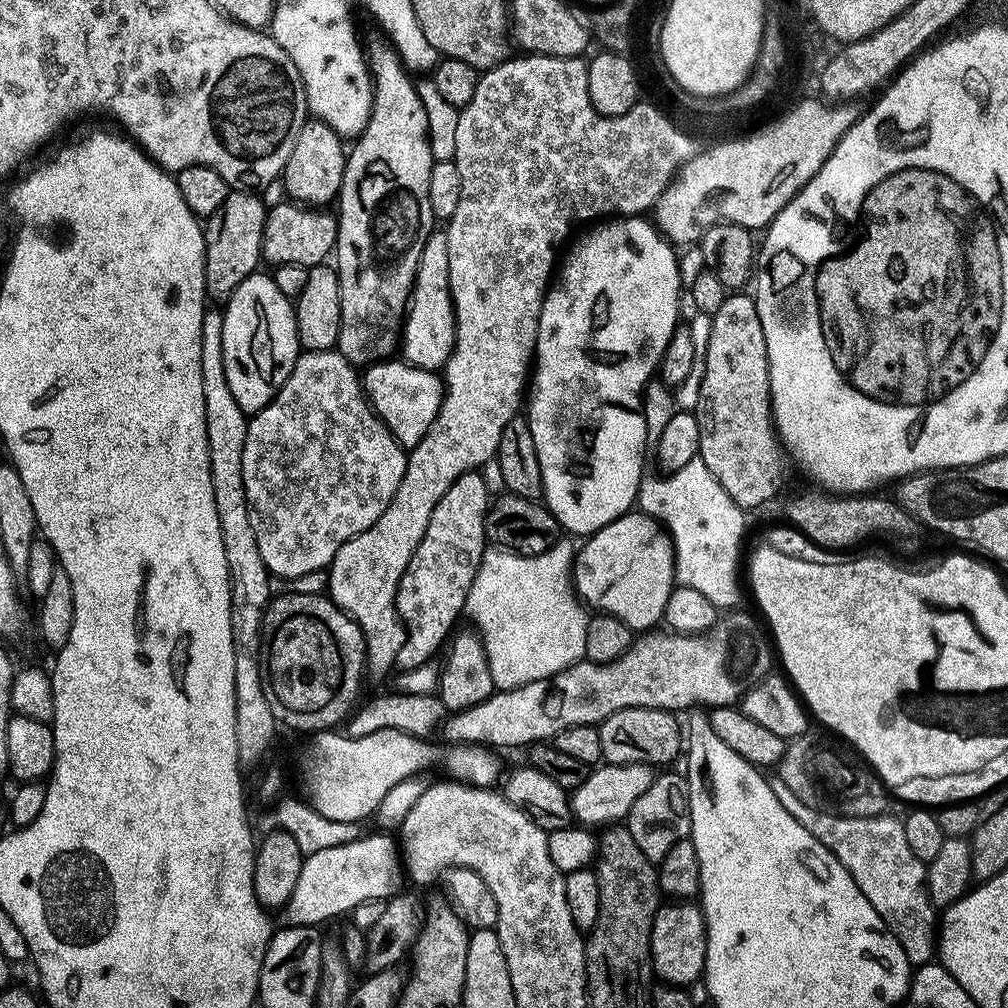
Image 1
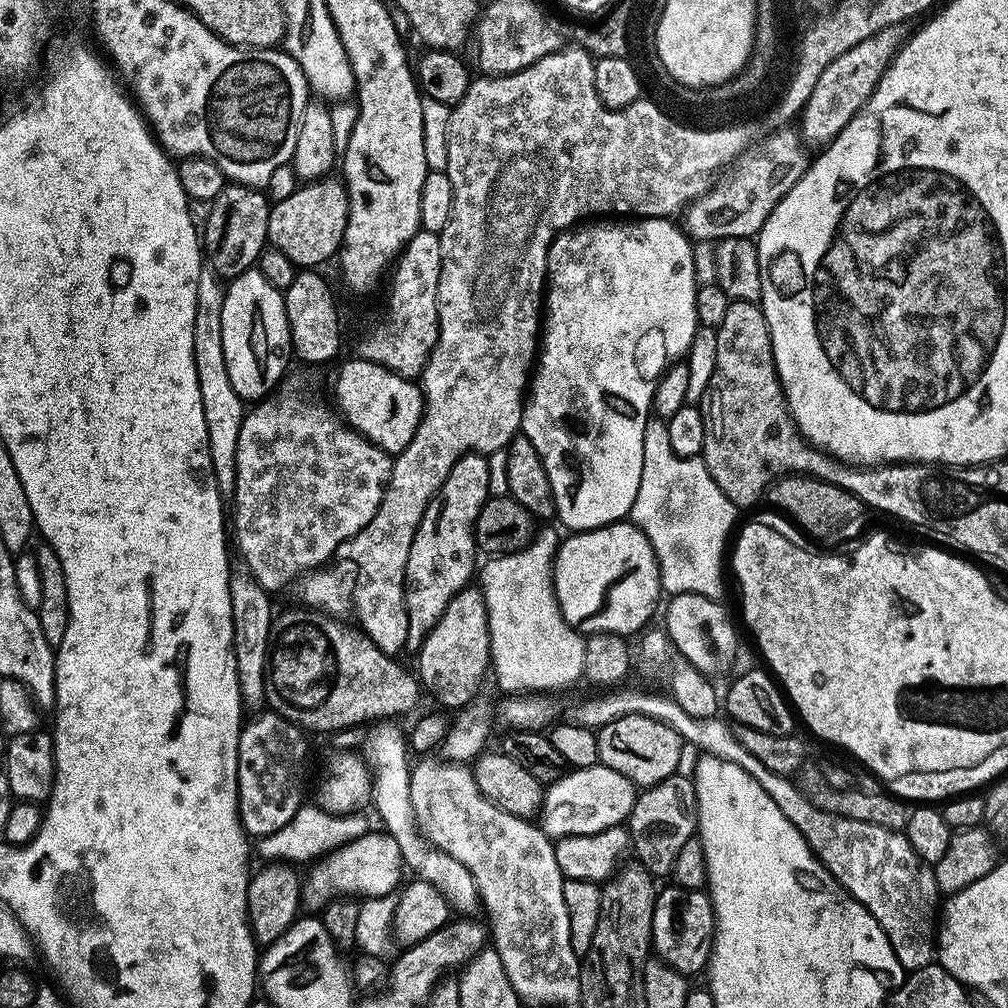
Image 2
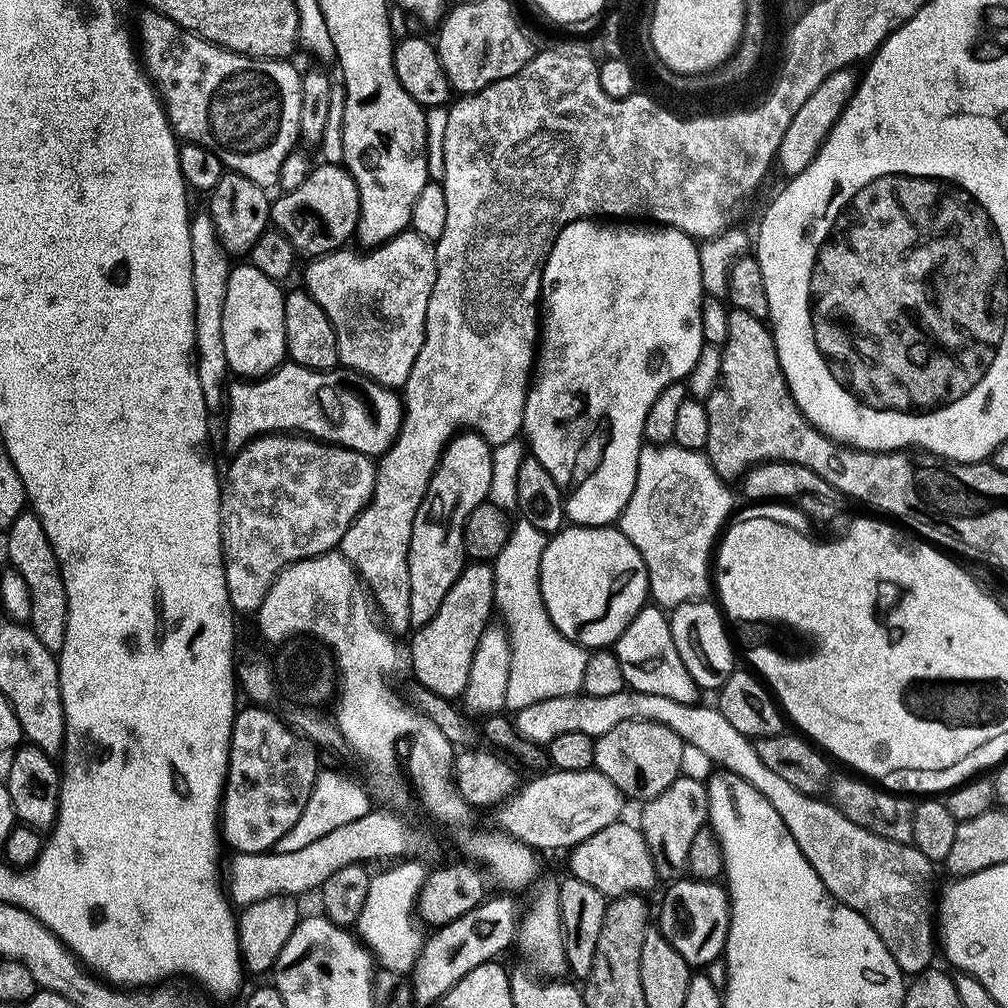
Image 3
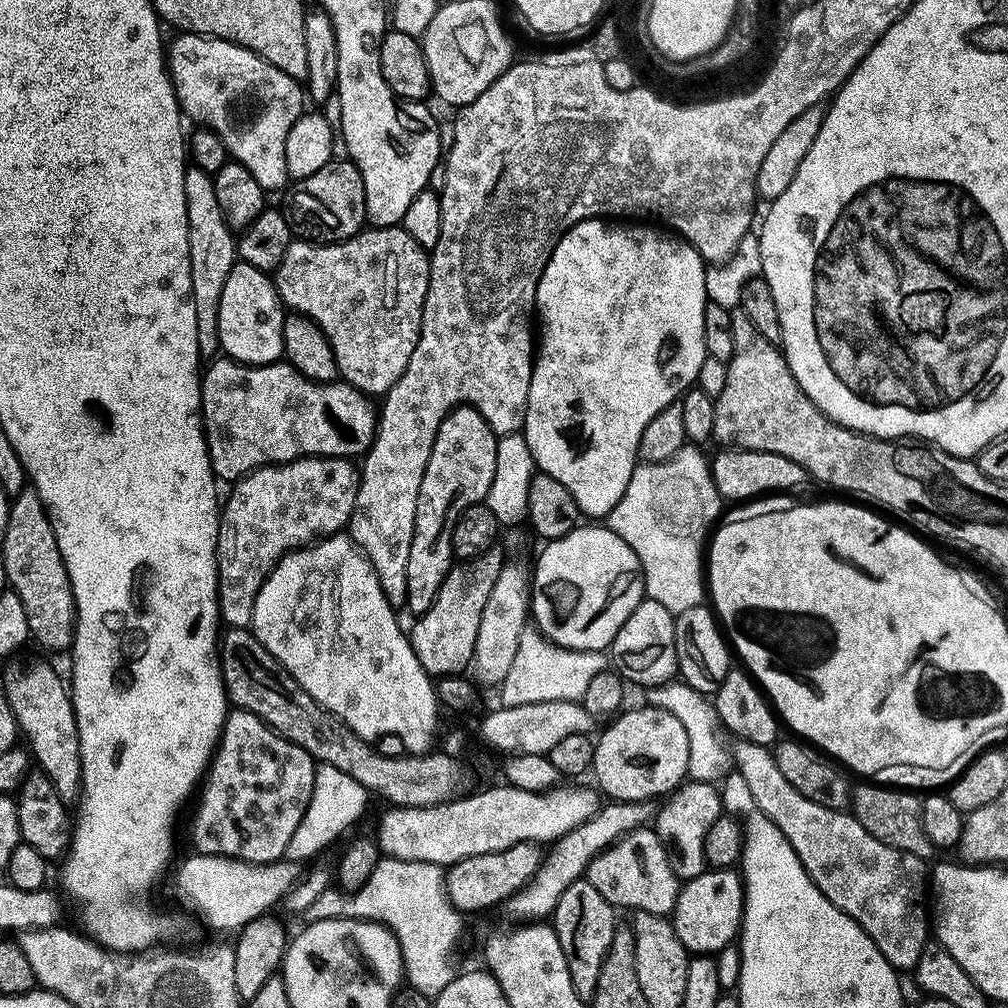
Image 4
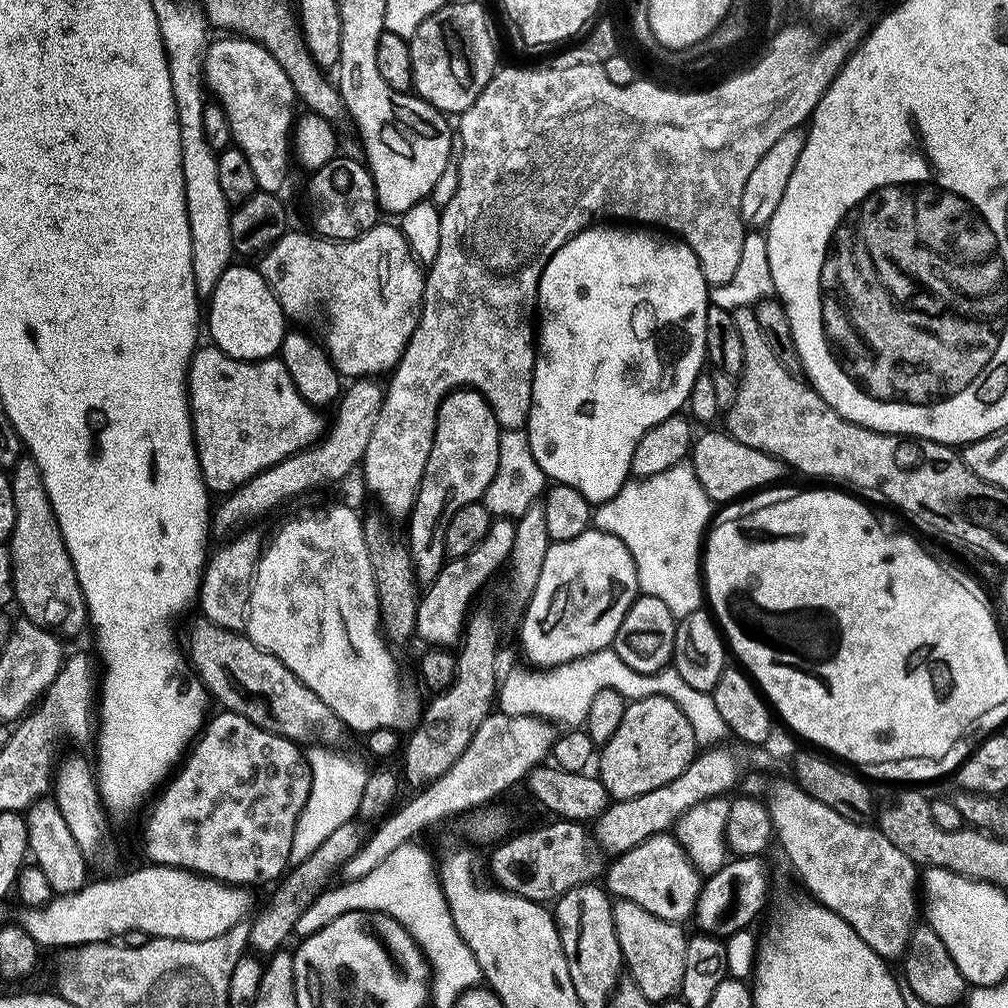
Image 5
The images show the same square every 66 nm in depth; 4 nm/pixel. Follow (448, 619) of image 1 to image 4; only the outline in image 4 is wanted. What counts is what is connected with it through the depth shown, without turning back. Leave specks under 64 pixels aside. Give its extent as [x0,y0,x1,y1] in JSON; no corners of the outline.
[406,407,499,617]

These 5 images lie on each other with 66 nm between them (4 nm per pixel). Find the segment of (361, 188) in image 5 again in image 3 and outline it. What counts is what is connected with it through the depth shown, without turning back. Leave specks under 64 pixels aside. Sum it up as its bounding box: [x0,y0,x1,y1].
[272,164,360,258]

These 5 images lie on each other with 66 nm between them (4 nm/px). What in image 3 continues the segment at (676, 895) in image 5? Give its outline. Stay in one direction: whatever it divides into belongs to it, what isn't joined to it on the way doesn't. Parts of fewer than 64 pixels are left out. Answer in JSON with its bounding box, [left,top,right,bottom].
[568,822,658,901]

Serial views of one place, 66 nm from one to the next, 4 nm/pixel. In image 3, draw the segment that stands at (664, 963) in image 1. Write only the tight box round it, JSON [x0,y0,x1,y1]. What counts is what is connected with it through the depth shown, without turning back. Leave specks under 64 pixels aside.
[658,878,732,970]

